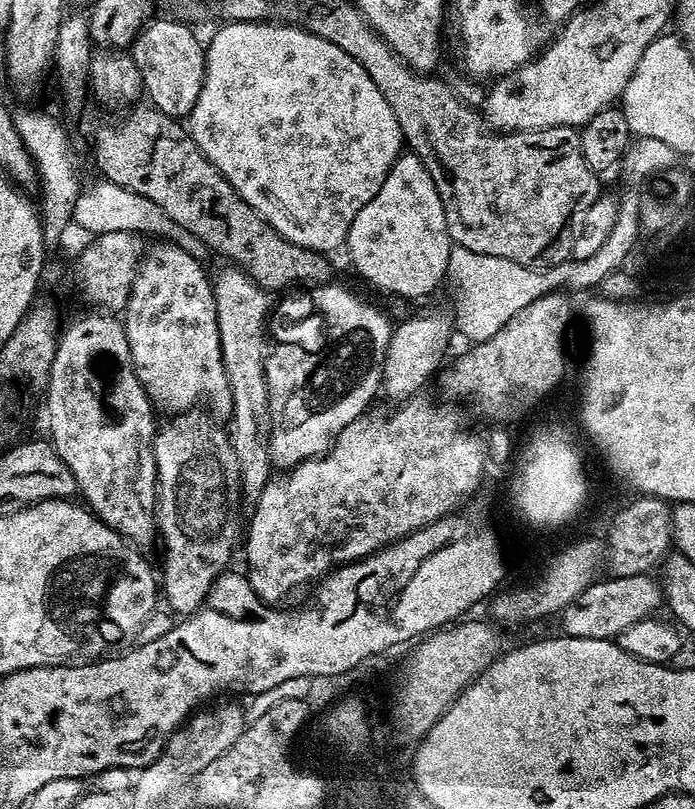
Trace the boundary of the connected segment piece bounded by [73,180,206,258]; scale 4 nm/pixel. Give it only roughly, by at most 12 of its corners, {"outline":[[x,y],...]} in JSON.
{"outline":[[87,185],[73,223],[92,236],[153,232],[186,254],[206,252],[190,230],[125,187]]}

